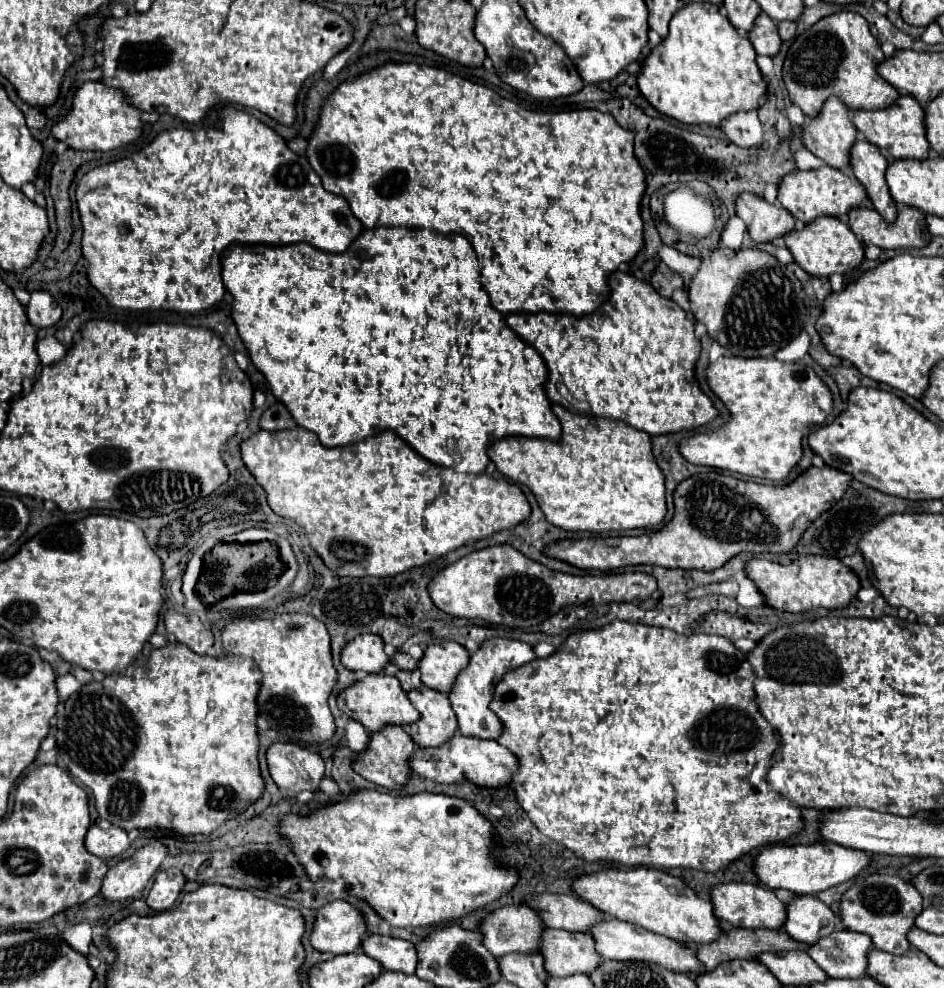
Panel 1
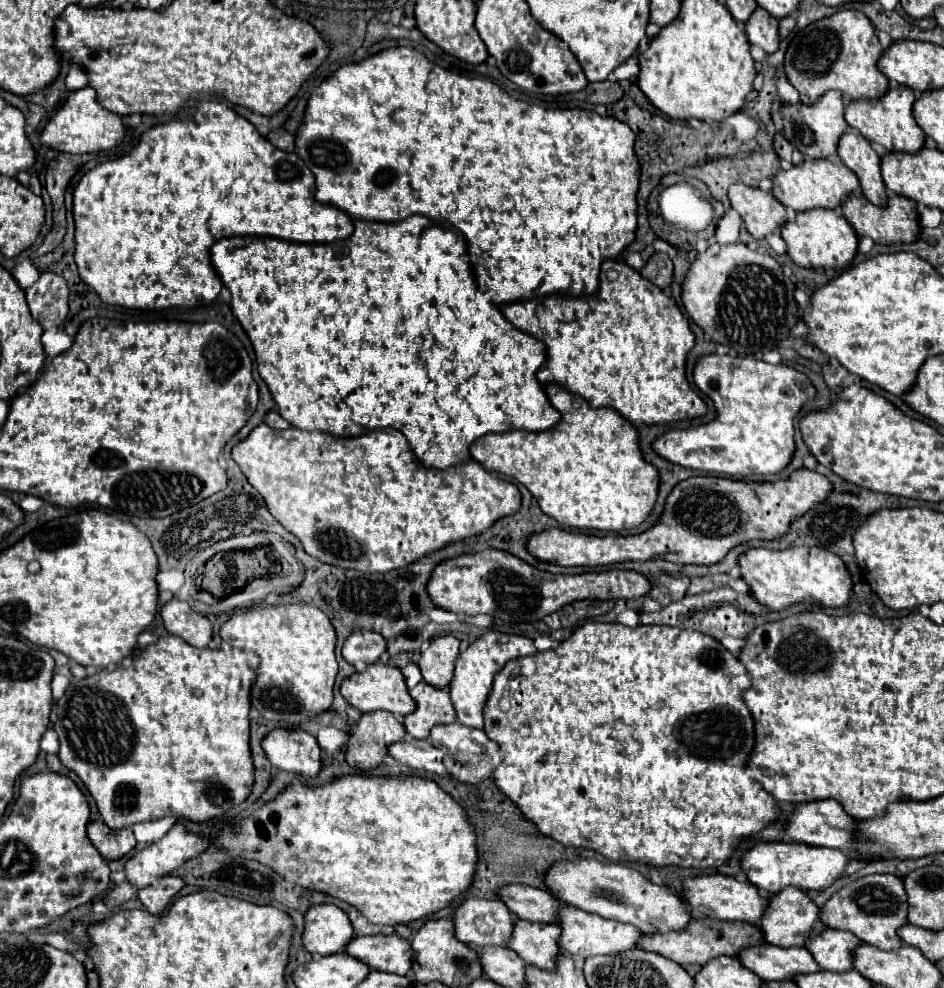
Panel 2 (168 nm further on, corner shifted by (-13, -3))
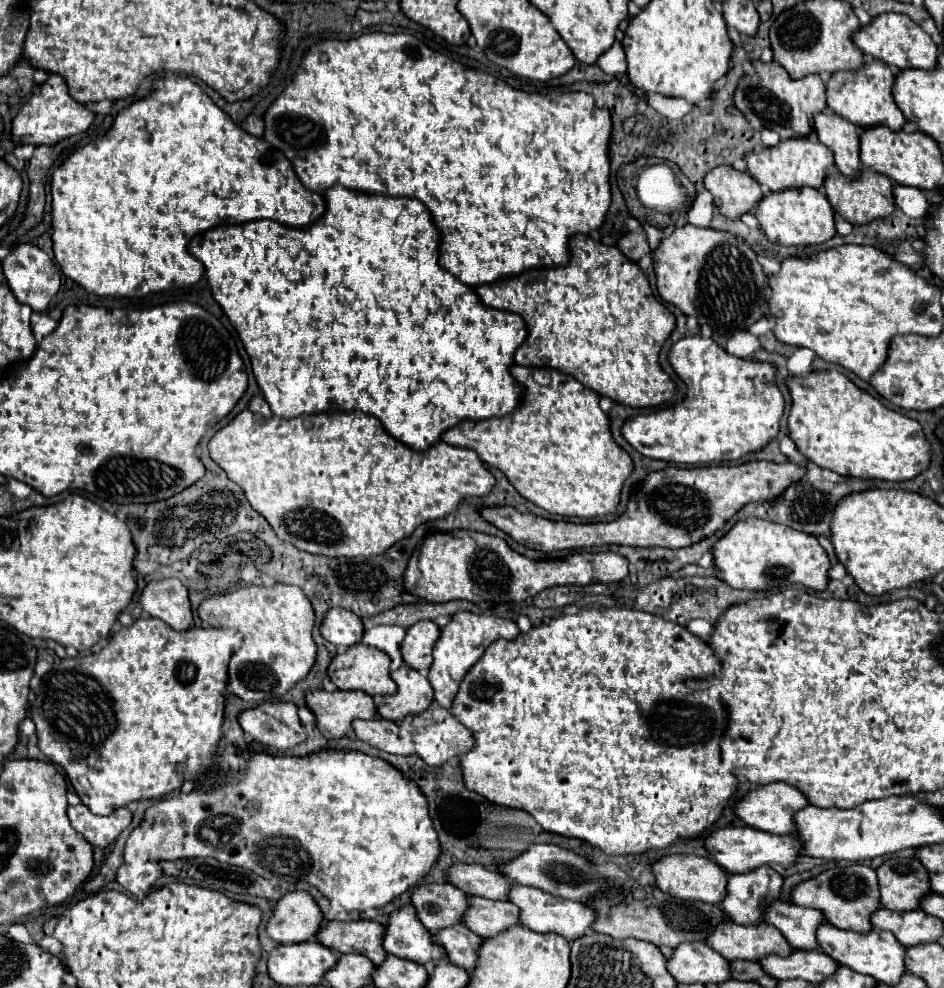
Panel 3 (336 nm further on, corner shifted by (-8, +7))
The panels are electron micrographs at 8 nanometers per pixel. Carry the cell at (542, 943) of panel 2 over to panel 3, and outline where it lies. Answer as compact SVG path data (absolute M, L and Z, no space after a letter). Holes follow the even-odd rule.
M478 896L468 898L462 924L482 938L490 938L508 926L518 924L518 908L506 900L486 900Z

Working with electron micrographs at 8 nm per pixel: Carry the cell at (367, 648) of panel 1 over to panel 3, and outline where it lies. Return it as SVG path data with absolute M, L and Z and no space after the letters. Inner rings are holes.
M330 608L320 624L320 634L324 640L332 642L334 646L348 648L362 640L362 620L344 608Z

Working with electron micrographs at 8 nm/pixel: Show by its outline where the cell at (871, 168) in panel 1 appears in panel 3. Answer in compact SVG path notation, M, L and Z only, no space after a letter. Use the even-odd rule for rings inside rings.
M820 112L814 114L814 132L818 134L818 140L832 150L836 168L848 178L858 176L860 128L834 112Z

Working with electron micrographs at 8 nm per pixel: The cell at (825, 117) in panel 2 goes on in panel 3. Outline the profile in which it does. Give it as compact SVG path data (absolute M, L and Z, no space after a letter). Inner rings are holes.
M752 60L752 72L744 74L734 90L734 106L742 114L754 112L760 118L762 128L774 130L782 140L800 138L812 132L812 114L826 110L826 86L818 74L792 80L778 62L766 64L762 60Z

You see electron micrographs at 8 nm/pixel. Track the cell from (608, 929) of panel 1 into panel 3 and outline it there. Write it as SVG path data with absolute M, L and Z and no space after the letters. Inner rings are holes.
M514 884L508 892L508 900L520 908L520 924L526 928L532 928L534 932L558 932L566 940L576 940L578 936L584 936L586 932L590 932L590 924L594 922L594 910L588 908L586 904L550 896L548 892L532 886Z

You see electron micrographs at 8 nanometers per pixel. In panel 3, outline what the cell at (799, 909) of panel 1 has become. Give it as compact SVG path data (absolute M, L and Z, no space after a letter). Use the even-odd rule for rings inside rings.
M760 866L744 874L728 874L726 896L720 902L720 908L732 922L758 924L762 922L762 908L766 908L764 904L770 904L772 898L778 898L780 888L782 888L782 876L774 872L770 866Z

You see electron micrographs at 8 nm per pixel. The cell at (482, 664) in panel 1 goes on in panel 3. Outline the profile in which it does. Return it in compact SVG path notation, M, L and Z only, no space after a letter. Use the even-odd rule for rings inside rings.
M466 610L456 612L450 618L450 622L440 630L440 636L432 650L434 662L428 670L428 680L434 690L434 700L442 708L448 710L450 700L454 700L454 692L458 690L458 684L462 682L462 676L468 672L468 668L472 668L476 664L476 660L480 660L482 652L498 638L512 640L518 634L520 634L520 630L518 630L516 622L512 622L512 620L498 618L498 616L486 616L486 614L474 614L474 612L466 612Z

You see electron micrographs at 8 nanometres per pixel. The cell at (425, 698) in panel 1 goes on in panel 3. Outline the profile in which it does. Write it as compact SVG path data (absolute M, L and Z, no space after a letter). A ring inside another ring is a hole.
M400 666L390 672L390 678L398 684L394 694L386 694L376 698L376 710L386 720L402 720L402 716L418 714L428 708L434 700L430 682L420 672L414 672L408 666Z

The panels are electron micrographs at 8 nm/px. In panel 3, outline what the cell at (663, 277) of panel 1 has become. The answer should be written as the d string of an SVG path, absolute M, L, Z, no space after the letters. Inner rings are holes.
M638 228L638 230L630 230L626 232L618 242L616 246L624 252L626 258L638 262L642 256L650 254L650 246L648 246L648 240L646 240L646 234Z

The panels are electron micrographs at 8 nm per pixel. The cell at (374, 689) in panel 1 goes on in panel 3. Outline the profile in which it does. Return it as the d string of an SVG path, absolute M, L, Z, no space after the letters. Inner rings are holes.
M362 642L346 648L340 654L336 654L328 666L328 676L340 690L362 690L370 696L384 696L384 694L396 692L396 684L390 680L390 658L388 658L388 654L384 654L378 648L366 646Z

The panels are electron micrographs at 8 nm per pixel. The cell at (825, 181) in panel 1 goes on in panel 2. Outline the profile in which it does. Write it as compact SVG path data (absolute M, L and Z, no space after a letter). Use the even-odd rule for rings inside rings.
M809 158L801 166L793 166L791 170L781 170L773 176L773 196L787 208L795 212L807 212L815 208L839 208L843 200L861 188L859 178L847 170L847 166L839 158L811 160Z

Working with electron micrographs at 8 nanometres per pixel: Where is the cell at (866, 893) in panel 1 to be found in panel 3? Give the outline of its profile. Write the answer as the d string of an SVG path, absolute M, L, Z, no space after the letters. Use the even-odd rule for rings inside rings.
M850 864L846 868L828 868L814 878L796 884L790 892L790 902L820 910L824 920L842 930L868 932L872 930L870 916L878 910L878 880L876 872L864 864Z

